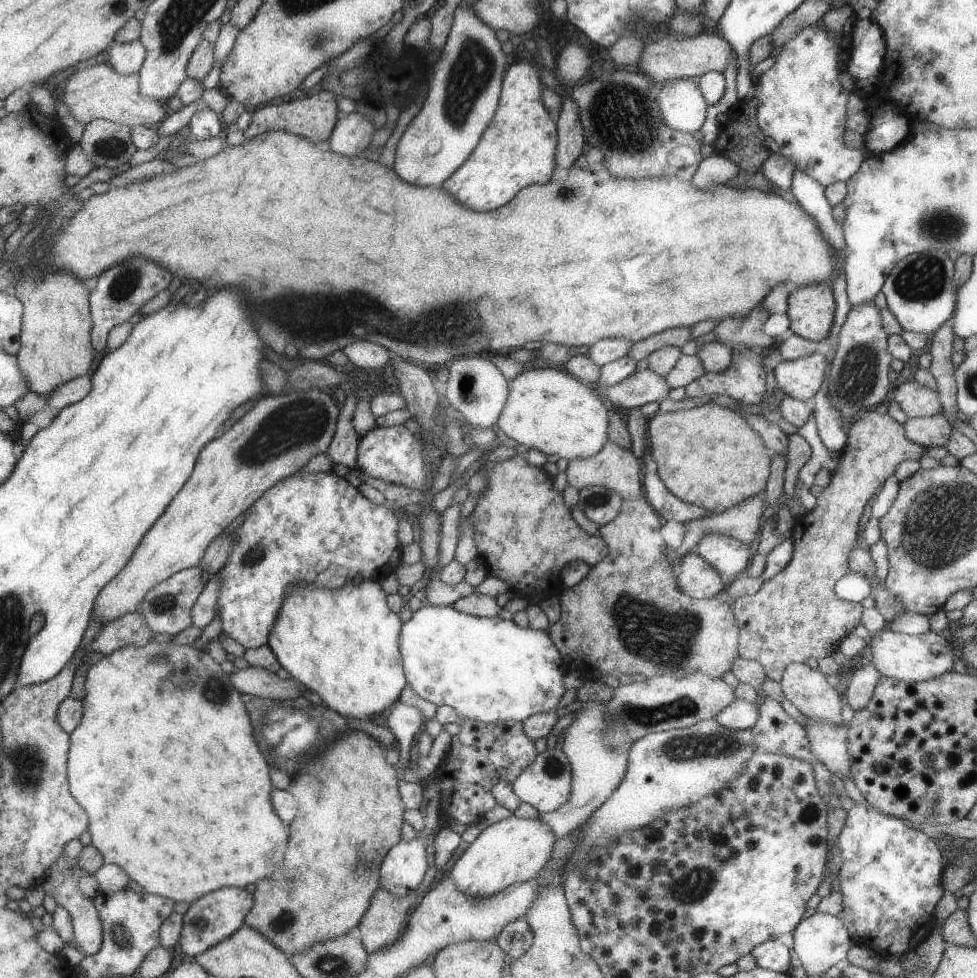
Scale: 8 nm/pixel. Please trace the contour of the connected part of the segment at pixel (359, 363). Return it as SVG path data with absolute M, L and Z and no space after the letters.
M362 339L346 345L342 354L353 366L365 372L387 366L392 356L384 347Z

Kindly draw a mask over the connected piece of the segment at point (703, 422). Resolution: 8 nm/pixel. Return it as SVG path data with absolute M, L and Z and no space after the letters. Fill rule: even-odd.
M704 402L702 406L676 412L657 412L646 422L646 437L651 455L657 463L661 483L680 501L701 508L708 515L717 515L756 496L763 491L771 452L763 446L757 432L753 432L738 412Z

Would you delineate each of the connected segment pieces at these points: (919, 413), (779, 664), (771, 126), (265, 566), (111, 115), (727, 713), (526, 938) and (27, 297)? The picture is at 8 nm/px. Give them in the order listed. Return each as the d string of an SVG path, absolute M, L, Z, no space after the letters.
M912 379L900 384L891 400L897 402L901 411L909 417L923 417L942 412L937 392L917 384Z
M862 412L861 418L853 422L851 426L847 426L846 429L846 444L843 446L841 451L841 456L837 458L839 460L838 468L833 472L829 485L825 486L819 495L816 498L817 504L810 512L805 512L803 515L799 515L795 518L795 522L791 529L790 542L792 545L792 556L789 560L789 563L779 572L776 576L769 578L768 580L763 581L761 588L755 592L752 596L741 596L736 598L733 602L733 611L736 620L736 626L739 628L739 654L738 656L741 659L756 661L758 664L761 664L761 667L767 672L767 679L779 683L783 677L784 670L793 663L803 663L807 658L812 657L813 659L821 659L826 656L831 655L836 650L837 644L840 642L840 639L845 636L845 632L849 632L851 628L855 628L859 624L859 618L861 614L860 604L853 604L853 602L846 602L837 599L833 593L833 586L835 582L841 577L844 576L849 570L849 552L853 550L853 542L855 542L855 532L857 532L857 522L863 514L863 508L867 504L867 500L873 496L875 488L877 486L882 486L883 483L891 477L899 462L905 461L906 459L912 459L918 461L918 459L923 456L923 451L927 447L919 447L916 443L910 442L904 434L904 428L900 423L897 423L895 420L892 420L888 414L876 414L875 412Z
M815 23L805 26L780 47L783 50L774 58L771 67L755 80L754 96L758 101L756 124L764 137L769 136L775 141L779 147L777 154L795 163L796 170L818 181L821 186L827 187L838 181L847 182L860 169L867 152L865 149L852 149L843 143L850 92L839 84L840 47L837 47L833 34L829 34L827 28Z
M297 470L269 488L244 514L241 526L231 534L227 561L216 574L219 591L215 605L223 635L233 638L245 649L266 645L284 599L292 589L333 591L356 580L380 584L389 574L395 573L399 564L399 542L395 538L397 522L391 509L371 503L332 471Z
M97 64L76 72L69 79L64 90L63 102L69 107L74 119L84 126L98 119L114 121L127 127L157 127L165 110L157 101L144 98L139 94L139 76L121 75L109 64Z
M735 699L726 708L719 710L712 720L728 730L747 729L758 718L758 704L759 702L753 704Z
M523 917L509 922L496 936L497 946L513 960L521 957L531 945L532 933Z
M31 272L24 273L15 295L24 303L22 350L18 353L20 370L32 392L47 398L53 390L91 370L96 348L92 342L92 308L89 288L73 274L45 272L45 280L37 282Z

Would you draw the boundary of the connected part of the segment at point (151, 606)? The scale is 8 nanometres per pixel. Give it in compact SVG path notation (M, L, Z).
M197 567L181 570L173 574L165 581L154 585L139 602L139 608L135 612L141 614L141 618L145 618L147 628L153 634L173 634L176 635L181 630L191 626L191 608L202 592L203 584L201 584L201 570Z

